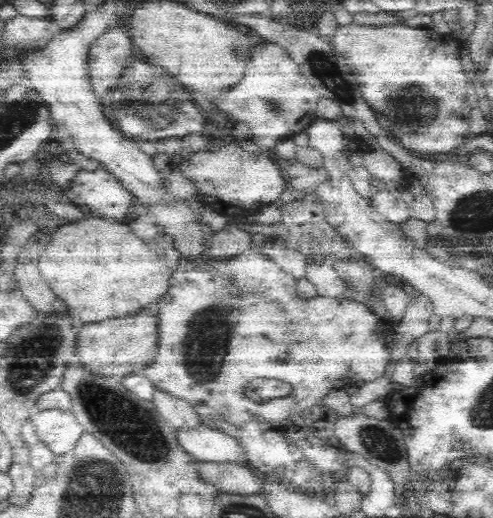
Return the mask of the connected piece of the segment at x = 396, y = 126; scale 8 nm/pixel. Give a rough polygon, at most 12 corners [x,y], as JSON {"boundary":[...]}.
{"boundary":[[400,23],[330,43],[410,153],[468,139],[464,46]]}

